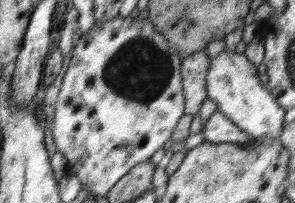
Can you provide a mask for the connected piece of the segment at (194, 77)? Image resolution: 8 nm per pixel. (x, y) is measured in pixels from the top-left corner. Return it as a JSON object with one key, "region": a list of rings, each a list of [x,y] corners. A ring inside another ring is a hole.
{"region":[[[204,50],[182,59],[181,81],[185,98],[185,114],[195,115],[208,98],[206,77],[211,58]]]}

